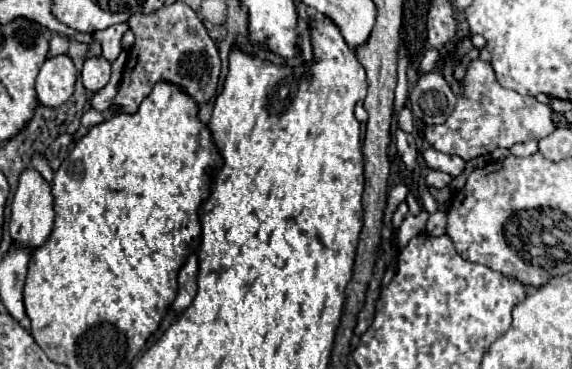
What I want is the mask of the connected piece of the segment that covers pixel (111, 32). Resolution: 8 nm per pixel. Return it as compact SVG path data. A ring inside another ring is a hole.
M121 23L121 25L111 25L101 33L95 33L95 39L103 45L103 55L109 61L115 61L117 55L121 53L121 37L125 31L127 31L127 23Z

